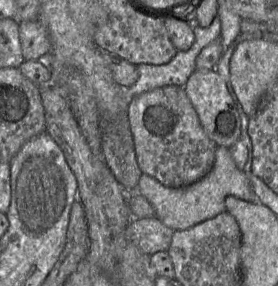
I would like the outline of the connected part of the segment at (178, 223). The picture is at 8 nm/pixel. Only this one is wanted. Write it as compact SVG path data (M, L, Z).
M216 148L214 165L209 173L197 182L184 187L168 187L148 174L141 174L137 191L152 205L155 217L164 225L177 230L188 229L206 219L210 219L225 211L225 199L234 196L241 200L255 202L256 195L251 183L239 169L230 152L230 148Z

